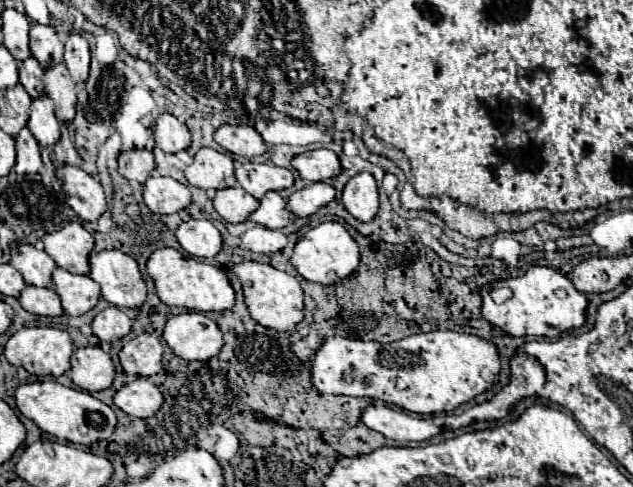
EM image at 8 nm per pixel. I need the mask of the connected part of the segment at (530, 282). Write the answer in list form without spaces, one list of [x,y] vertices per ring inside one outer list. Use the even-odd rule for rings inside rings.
[[[530,267],[526,275],[516,279],[504,279],[494,281],[492,285],[506,285],[512,289],[512,297],[504,303],[494,303],[486,291],[486,287],[480,289],[482,297],[482,317],[502,329],[508,335],[514,337],[558,337],[562,331],[582,327],[584,325],[584,313],[586,313],[586,295],[576,291],[572,281],[558,273],[552,267]]]

